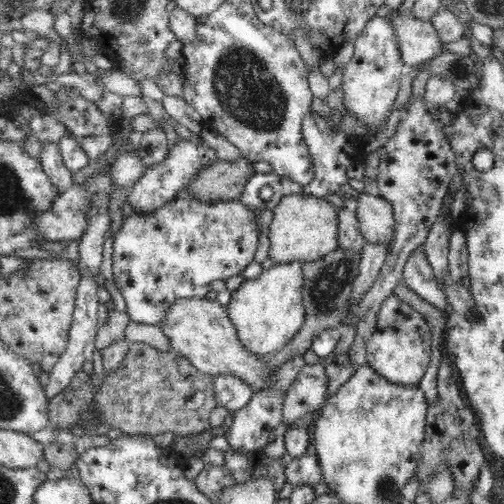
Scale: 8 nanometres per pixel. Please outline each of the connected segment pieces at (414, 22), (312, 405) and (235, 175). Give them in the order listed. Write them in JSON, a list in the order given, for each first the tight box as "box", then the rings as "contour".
[{"box":[393,15,441,67],"contour":[[[412,15],[393,22],[402,60],[408,67],[423,65],[441,52],[440,37],[431,20],[419,20]]]},{"box":[283,365,328,422],"contour":[[[306,365],[291,382],[283,402],[283,416],[286,422],[320,410],[328,399],[328,379],[325,365]]]},{"box":[176,157,254,202],"contour":[[[240,157],[236,162],[217,161],[176,194],[178,197],[196,197],[202,201],[216,202],[220,199],[239,199],[250,176],[254,176],[254,167],[246,158]]]}]

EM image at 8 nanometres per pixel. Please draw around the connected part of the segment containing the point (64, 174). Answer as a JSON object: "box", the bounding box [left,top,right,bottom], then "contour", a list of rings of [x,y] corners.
{"box":[39,142,73,196],"contour":[[[56,142],[45,144],[42,147],[39,160],[50,183],[56,187],[58,196],[66,192],[66,189],[73,183],[72,172],[64,163],[59,144]]]}

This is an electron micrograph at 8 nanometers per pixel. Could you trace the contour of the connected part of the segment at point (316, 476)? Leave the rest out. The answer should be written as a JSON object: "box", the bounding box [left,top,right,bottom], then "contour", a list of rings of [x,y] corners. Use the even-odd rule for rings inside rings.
{"box":[285,438,322,487],"contour":[[[312,438],[309,442],[310,454],[304,453],[304,456],[295,458],[285,468],[285,477],[292,487],[296,486],[314,486],[322,480],[322,467],[316,455],[316,441]]]}

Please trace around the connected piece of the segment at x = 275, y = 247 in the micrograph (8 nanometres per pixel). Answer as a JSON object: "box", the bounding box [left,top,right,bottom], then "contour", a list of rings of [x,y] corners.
{"box":[269,194,338,264],"contour":[[[291,194],[280,199],[269,225],[269,257],[274,264],[315,261],[338,248],[337,208],[325,198]]]}

